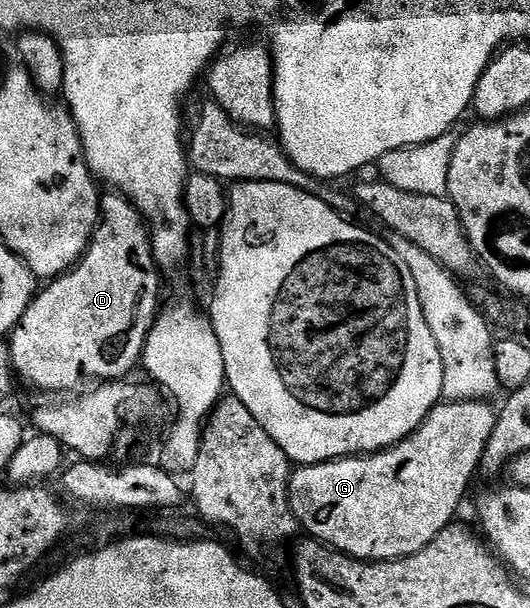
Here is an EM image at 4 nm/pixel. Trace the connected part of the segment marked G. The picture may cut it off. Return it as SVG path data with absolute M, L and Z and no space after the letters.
M442 401L414 434L384 451L295 468L288 483L288 500L297 524L317 542L353 559L384 562L420 552L455 520L472 475L483 464L484 450L496 424L497 412L494 407L492 411L492 405L488 401Z

